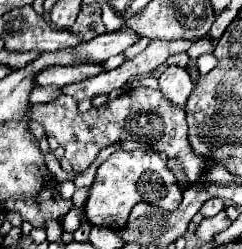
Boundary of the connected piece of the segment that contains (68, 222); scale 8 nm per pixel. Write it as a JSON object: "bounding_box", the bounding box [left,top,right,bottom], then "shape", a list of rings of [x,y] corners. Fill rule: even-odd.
{"bounding_box":[61,206,81,232],"shape":[[[73,206],[63,218],[61,218],[61,222],[63,222],[63,230],[67,230],[67,232],[75,232],[77,228],[79,228],[79,222],[81,222],[81,208],[77,208],[77,206]]]}

